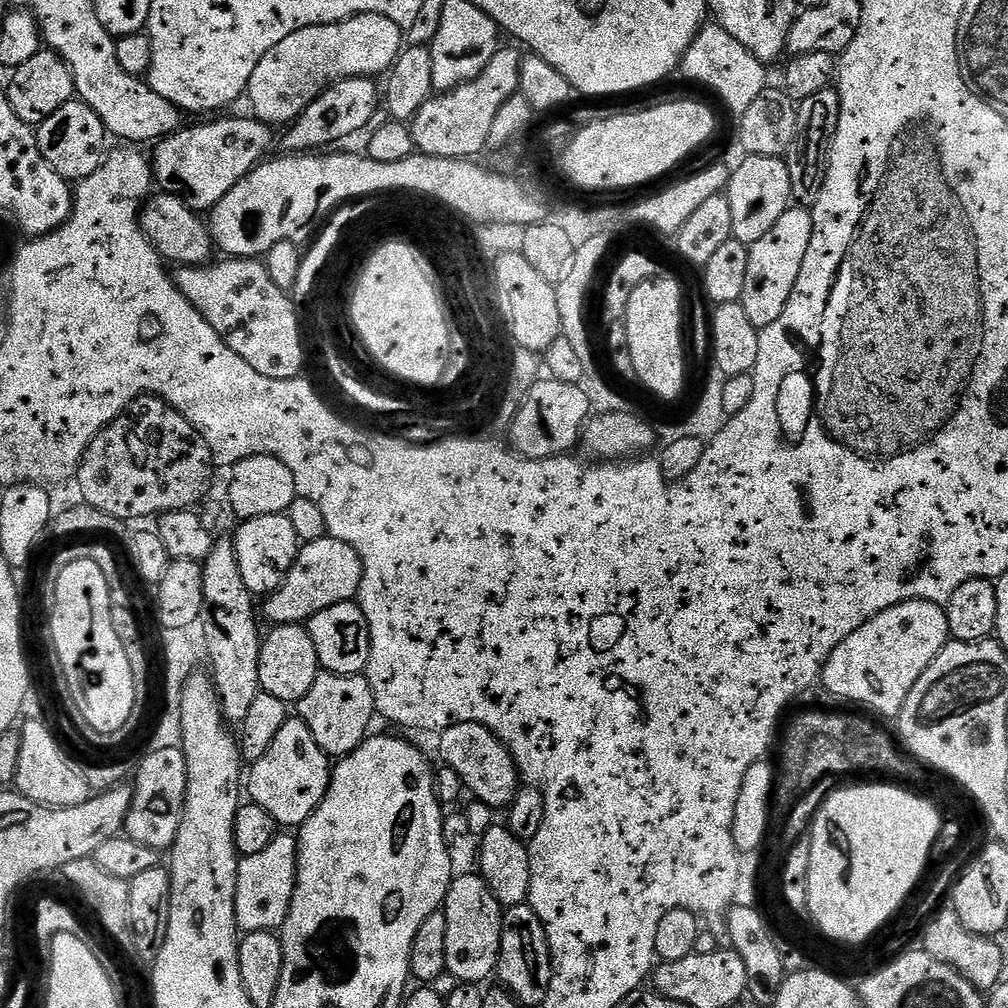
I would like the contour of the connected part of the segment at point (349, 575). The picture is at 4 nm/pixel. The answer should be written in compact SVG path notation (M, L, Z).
M323 536L318 538L318 542L304 544L296 556L296 565L289 570L280 589L263 601L263 619L265 616L272 620L273 625L304 624L318 610L326 610L326 606L355 601L360 595L363 573L362 562L354 546L338 542L334 536Z

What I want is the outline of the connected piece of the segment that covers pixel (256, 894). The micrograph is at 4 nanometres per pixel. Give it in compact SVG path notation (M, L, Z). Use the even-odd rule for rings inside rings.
M277 834L259 854L241 859L236 887L236 926L241 933L279 930L286 922L296 885L296 836Z

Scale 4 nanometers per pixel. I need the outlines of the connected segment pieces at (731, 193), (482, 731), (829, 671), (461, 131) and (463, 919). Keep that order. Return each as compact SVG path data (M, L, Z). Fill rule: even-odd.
M745 155L743 159L737 168L731 169L726 195L734 221L732 239L751 246L773 228L774 222L778 222L782 214L786 214L786 210L793 203L792 187L790 170L781 157Z
M462 722L450 726L445 732L439 733L438 740L440 740L440 756L444 759L443 763L447 767L453 768L458 774L458 778L462 778L465 789L469 793L473 792L476 795L473 797L479 803L488 804L493 810L507 809L516 796L518 787L516 763L508 753L508 747L489 728L482 726L478 722Z
M907 600L882 610L870 622L858 626L828 656L822 669L822 688L840 700L873 708L880 716L899 717L914 682L926 674L930 662L949 642L948 614L929 600Z
M502 46L494 54L494 58L490 58L490 66L486 66L486 70L478 74L478 78L451 92L430 97L419 108L410 124L413 145L417 151L426 156L452 159L479 157L476 155L488 148L494 114L498 114L498 110L502 110L502 104L520 91L521 59L521 53Z
M472 874L472 876L457 875L448 887L442 911L446 918L447 972L454 978L458 978L462 984L483 985L484 980L493 979L496 963L500 957L500 939L502 938L505 909L501 908L498 898L494 898L490 886L486 886L486 882L479 874Z

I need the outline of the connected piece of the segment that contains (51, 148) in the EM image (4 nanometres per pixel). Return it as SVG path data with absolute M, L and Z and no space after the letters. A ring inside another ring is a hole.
M74 98L66 102L66 106L54 110L54 114L46 118L46 122L38 125L36 132L42 158L46 158L46 162L54 166L57 174L69 182L90 178L90 174L100 168L106 159L104 140L106 141L106 133L102 118L98 118L98 114L94 114L94 110L90 110L90 106L86 106L79 98Z

